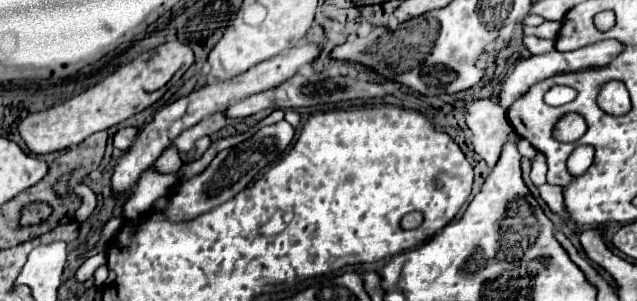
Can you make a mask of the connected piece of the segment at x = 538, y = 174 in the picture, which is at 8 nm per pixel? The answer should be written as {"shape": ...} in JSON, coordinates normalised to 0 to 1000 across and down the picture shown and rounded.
{"shape":[[[841,508],[841,528],[838,528],[835,568],[832,568],[832,595],[841,621],[857,608],[857,522],[851,508]]]}

